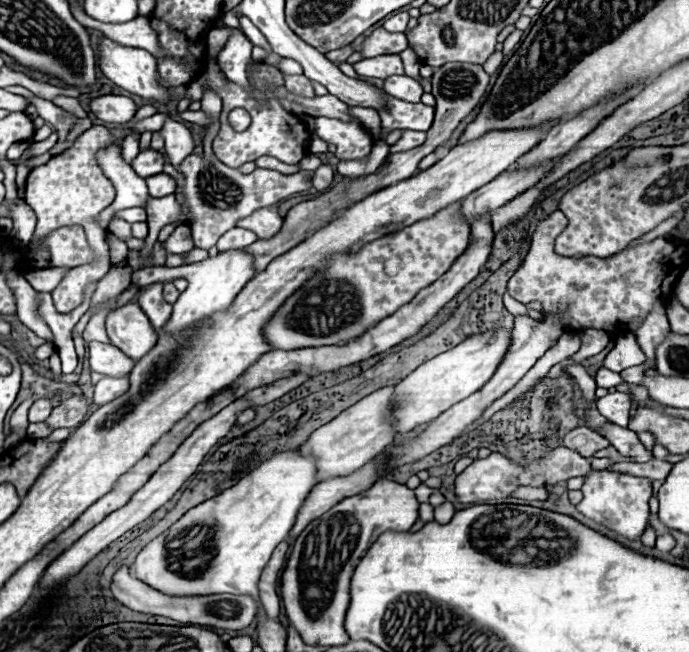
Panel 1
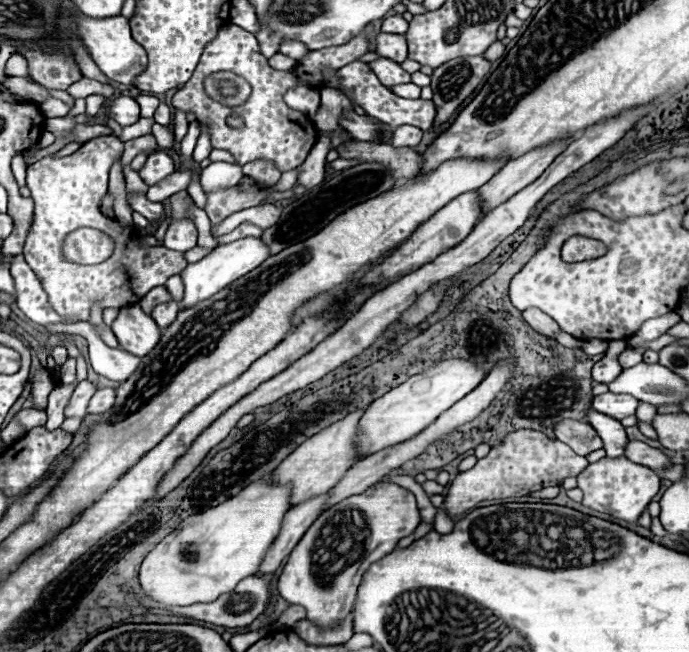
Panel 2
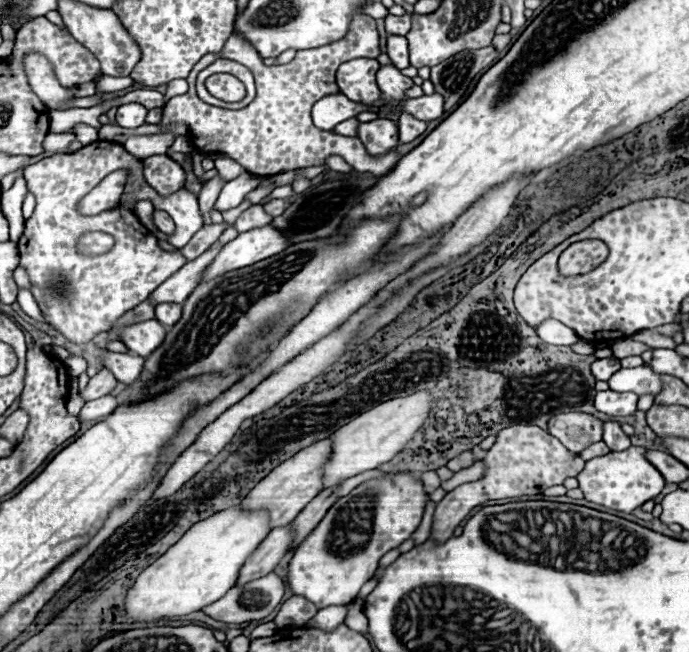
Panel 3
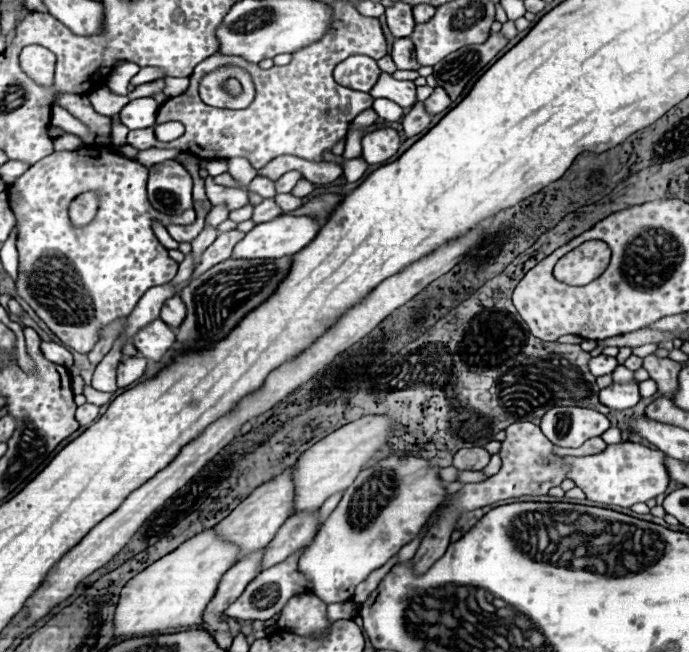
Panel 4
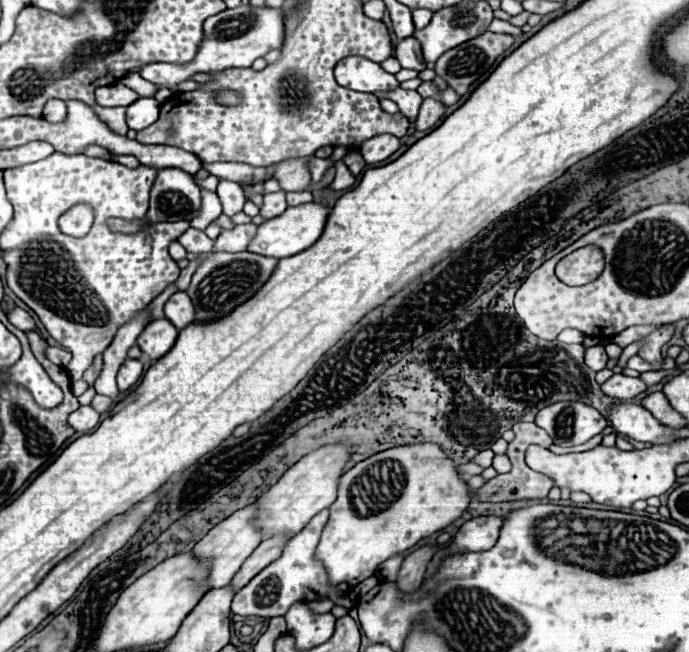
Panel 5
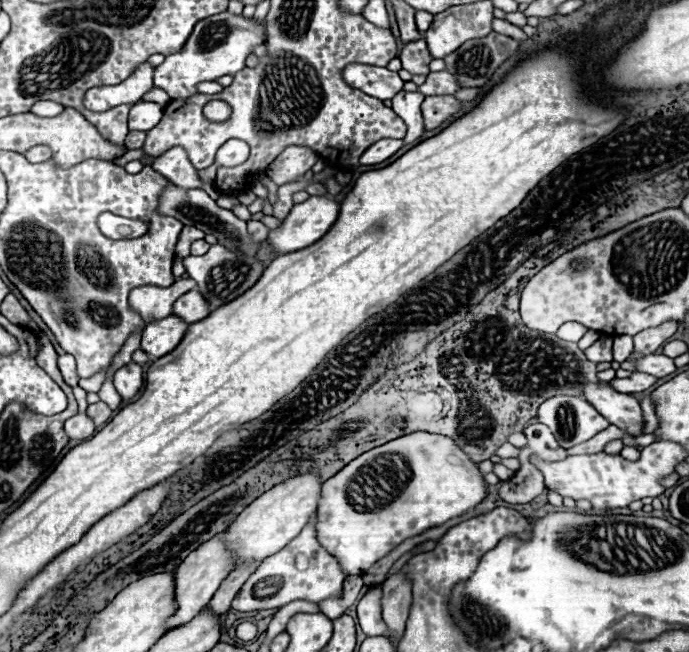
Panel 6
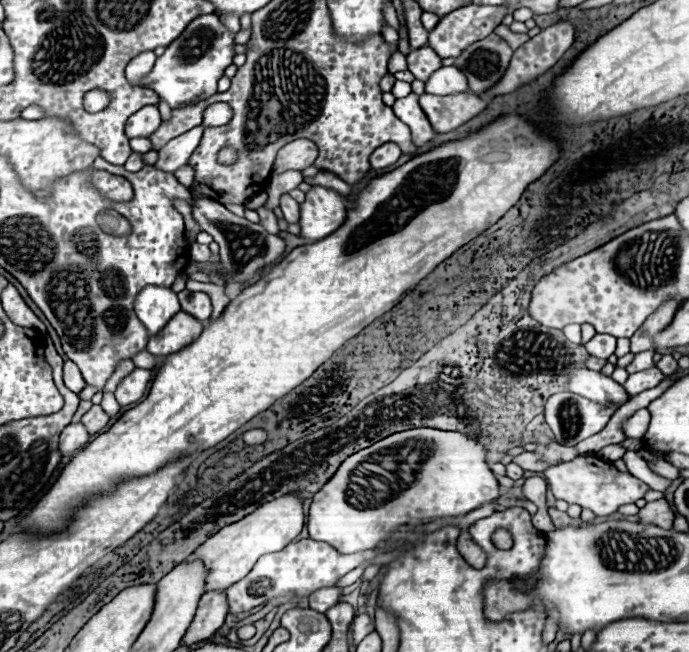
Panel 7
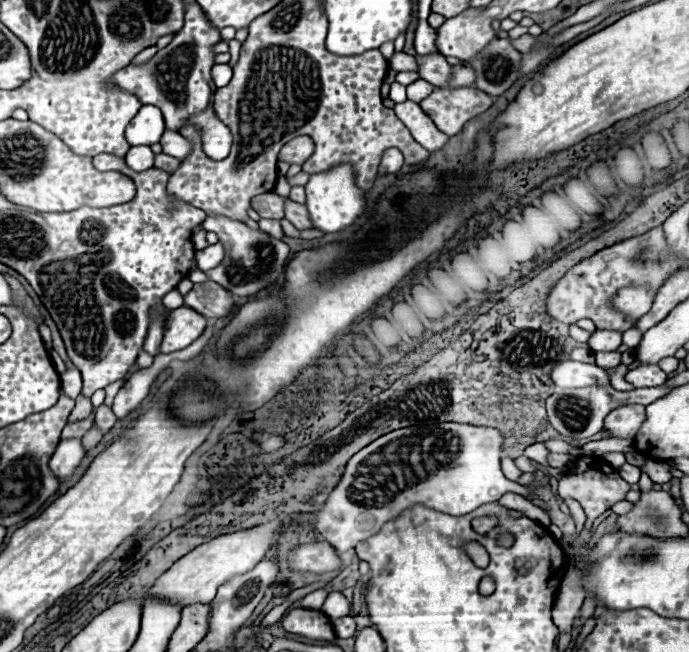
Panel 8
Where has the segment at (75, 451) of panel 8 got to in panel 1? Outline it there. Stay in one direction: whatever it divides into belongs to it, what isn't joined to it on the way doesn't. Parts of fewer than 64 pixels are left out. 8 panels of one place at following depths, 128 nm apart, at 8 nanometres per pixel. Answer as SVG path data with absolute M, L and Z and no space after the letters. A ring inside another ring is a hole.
M104 376L94 386L94 402L98 406L102 406L106 402L112 402L114 398L122 396L128 388L130 388L130 378L128 376L122 376L122 378L108 378L108 376Z

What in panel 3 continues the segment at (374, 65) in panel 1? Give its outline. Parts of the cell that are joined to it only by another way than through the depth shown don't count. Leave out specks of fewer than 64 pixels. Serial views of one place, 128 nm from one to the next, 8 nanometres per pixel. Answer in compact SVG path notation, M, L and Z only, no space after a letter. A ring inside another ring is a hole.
M380 66L378 70L378 86L380 86L380 92L382 92L382 102L388 104L388 102L400 102L404 100L404 92L414 86L412 78L404 76L398 68L394 66Z

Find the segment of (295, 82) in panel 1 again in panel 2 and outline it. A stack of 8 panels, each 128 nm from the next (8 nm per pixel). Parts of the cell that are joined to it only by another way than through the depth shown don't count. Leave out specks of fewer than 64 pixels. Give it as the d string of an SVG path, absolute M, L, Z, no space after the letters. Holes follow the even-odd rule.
M296 86L284 94L284 102L294 110L304 112L308 118L314 118L320 106L320 92L310 86Z

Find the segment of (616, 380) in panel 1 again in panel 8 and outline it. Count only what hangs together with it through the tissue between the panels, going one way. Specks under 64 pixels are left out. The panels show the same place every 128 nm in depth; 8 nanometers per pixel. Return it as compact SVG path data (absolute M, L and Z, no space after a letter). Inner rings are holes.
M596 330L588 340L588 346L594 352L614 352L620 348L620 344L622 344L622 334L612 330Z

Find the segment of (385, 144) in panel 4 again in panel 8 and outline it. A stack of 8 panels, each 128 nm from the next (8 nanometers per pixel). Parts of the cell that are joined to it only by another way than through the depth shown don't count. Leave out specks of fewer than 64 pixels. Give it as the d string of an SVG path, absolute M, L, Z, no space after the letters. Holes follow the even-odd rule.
M390 148L390 150L386 150L386 152L382 154L382 160L380 160L380 168L378 168L378 172L380 172L380 174L392 174L392 172L398 172L398 170L402 168L402 164L404 164L402 152Z

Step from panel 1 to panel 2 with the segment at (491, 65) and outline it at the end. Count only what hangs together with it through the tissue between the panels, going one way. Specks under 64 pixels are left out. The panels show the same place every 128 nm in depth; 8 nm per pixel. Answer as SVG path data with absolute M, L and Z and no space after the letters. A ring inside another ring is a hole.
M496 40L486 52L484 52L484 58L486 60L490 60L490 62L494 62L494 60L498 60L498 58L502 58L504 53L506 52L506 47L500 40Z

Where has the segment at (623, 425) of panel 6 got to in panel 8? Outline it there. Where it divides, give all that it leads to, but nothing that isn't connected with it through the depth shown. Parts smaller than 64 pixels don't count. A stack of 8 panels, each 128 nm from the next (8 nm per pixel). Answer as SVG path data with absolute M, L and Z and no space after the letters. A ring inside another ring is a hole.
M566 360L560 362L554 372L552 380L560 388L590 388L590 386L608 386L608 376L602 368L596 364L584 364L584 362L574 362Z

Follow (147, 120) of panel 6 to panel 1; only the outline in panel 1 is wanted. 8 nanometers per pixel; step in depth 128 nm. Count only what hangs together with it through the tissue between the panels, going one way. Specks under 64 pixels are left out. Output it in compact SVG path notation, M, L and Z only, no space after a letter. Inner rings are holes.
M106 94L106 96L98 96L98 98L90 100L90 112L104 122L122 124L122 122L132 120L132 116L136 112L136 104L126 96Z

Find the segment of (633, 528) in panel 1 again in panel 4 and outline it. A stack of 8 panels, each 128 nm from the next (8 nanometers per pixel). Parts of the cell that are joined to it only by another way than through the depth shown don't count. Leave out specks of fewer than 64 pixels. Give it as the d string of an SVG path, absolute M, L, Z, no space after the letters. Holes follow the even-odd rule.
M622 442L608 446L604 452L584 458L566 456L566 462L572 464L568 478L576 482L578 488L584 490L588 500L602 502L602 504L614 504L622 508L630 508L632 504L646 502L650 498L656 498L662 494L670 482L666 466L664 466L664 452L650 450L642 444L634 442Z

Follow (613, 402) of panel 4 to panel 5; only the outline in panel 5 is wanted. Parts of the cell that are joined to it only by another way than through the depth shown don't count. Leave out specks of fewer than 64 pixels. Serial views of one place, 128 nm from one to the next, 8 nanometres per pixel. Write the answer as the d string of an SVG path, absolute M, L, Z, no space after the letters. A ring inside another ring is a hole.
M614 374L610 380L602 384L602 392L620 402L628 402L638 394L642 394L644 390L646 390L646 384L640 378L630 378L624 374Z

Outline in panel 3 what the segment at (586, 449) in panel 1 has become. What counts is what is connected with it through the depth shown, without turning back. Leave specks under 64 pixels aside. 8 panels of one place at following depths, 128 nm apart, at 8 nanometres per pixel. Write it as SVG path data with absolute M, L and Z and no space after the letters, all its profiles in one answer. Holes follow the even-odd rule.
M582 412L558 414L548 420L548 432L556 436L570 452L580 454L590 444L602 440L602 420Z

